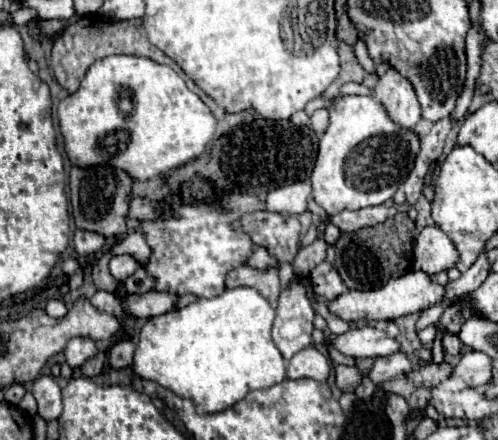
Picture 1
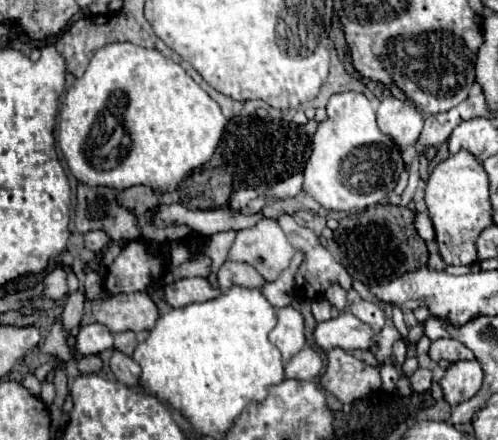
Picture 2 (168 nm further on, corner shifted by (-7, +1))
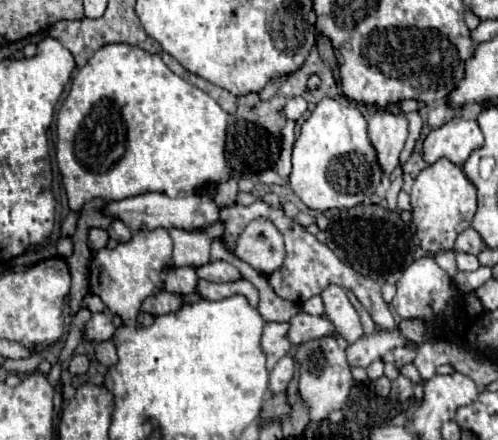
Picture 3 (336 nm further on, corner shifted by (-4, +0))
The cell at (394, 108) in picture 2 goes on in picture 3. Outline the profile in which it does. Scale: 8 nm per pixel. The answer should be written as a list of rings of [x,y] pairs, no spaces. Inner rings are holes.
[[[376,110],[368,120],[368,138],[376,148],[376,156],[380,160],[380,168],[384,168],[384,174],[392,174],[392,170],[400,164],[398,156],[408,138],[406,116],[392,114],[388,110]]]

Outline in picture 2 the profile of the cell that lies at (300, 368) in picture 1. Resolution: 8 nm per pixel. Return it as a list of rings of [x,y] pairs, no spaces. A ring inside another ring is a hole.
[[[303,347],[287,365],[285,365],[285,377],[287,379],[305,379],[313,381],[323,371],[323,357],[313,347]]]

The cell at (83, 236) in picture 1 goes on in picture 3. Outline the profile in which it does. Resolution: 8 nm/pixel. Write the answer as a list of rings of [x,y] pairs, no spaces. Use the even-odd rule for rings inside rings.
[[[90,228],[88,232],[88,248],[90,250],[98,250],[98,248],[104,248],[108,242],[108,232],[102,230],[102,228]]]

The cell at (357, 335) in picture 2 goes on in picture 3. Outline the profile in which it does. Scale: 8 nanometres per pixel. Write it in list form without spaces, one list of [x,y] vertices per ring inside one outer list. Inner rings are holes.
[[[298,312],[296,316],[292,316],[288,320],[290,330],[288,330],[288,340],[292,344],[300,344],[306,340],[314,340],[314,338],[322,338],[322,336],[332,336],[334,326],[328,318],[324,316],[310,316],[306,312]]]

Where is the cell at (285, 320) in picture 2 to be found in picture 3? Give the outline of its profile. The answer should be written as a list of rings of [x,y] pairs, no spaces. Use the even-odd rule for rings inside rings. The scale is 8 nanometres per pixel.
[[[270,322],[264,326],[260,346],[262,346],[262,352],[266,354],[266,368],[268,370],[272,370],[274,364],[282,356],[286,356],[290,350],[290,342],[288,342],[286,334],[288,334],[286,322]]]

